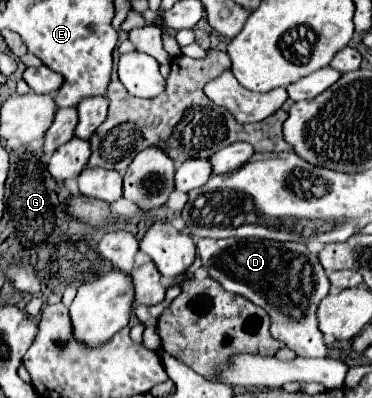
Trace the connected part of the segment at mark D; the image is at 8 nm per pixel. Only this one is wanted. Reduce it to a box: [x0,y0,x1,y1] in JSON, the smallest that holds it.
[197,238,331,358]

